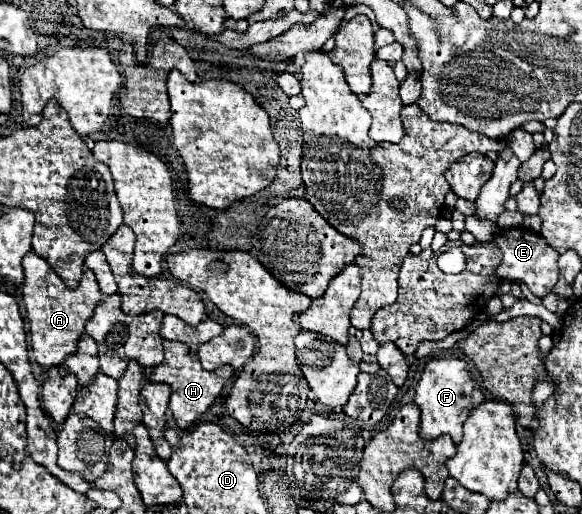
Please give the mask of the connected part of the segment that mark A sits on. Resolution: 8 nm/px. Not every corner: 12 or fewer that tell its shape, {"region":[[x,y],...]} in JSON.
{"region":[[35,252],[23,258],[35,360],[77,352],[103,300],[93,272],[67,288]]}

